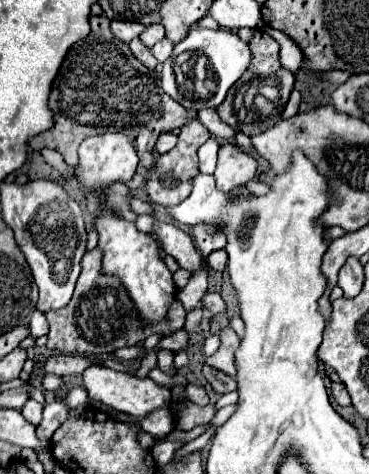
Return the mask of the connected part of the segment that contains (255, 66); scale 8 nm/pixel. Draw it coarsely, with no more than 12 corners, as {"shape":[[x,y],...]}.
{"shape":[[265,30],[251,38],[253,60],[237,86],[275,76],[287,104],[293,76],[279,62],[279,44]]}

